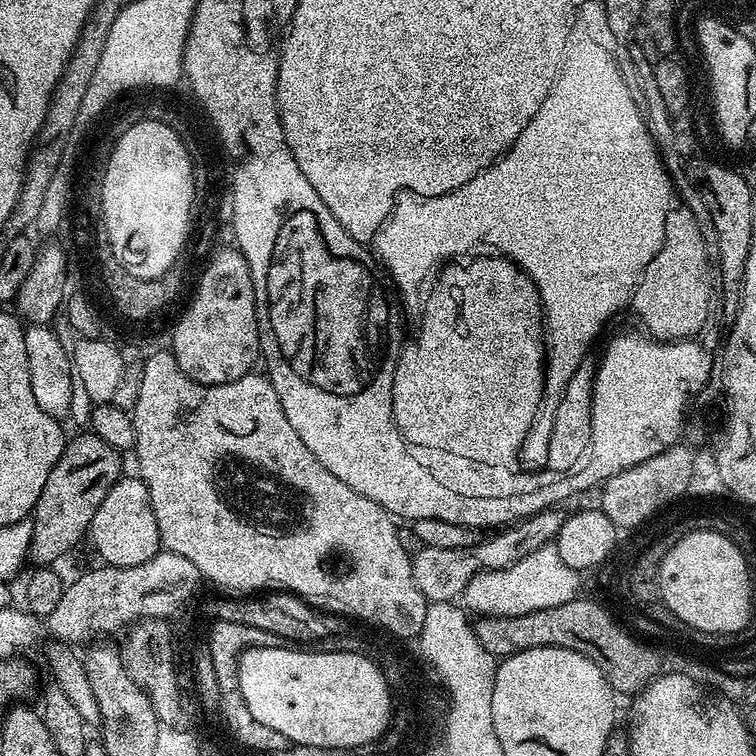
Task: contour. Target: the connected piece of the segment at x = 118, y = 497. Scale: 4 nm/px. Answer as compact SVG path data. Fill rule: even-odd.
M121 475L114 486L110 486L106 498L102 498L102 506L94 510L90 541L96 547L97 554L104 559L101 561L110 568L142 566L142 562L150 562L150 558L162 551L158 522L150 506L150 494L139 475L131 475Z

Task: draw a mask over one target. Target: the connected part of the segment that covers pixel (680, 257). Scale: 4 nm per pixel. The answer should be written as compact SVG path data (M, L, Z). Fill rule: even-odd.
M673 206L666 214L662 250L658 250L650 266L646 266L632 295L630 308L640 315L643 331L661 342L699 337L708 320L708 311L712 308L714 264L710 259L709 241L708 244L704 241L704 232L706 236L705 225L694 218L690 209Z

